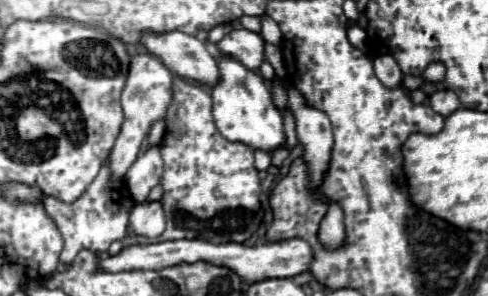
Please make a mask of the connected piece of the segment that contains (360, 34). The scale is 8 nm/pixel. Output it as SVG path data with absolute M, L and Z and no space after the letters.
M351 25L347 29L347 37L349 37L349 43L357 49L365 49L365 31L359 27L359 25Z

